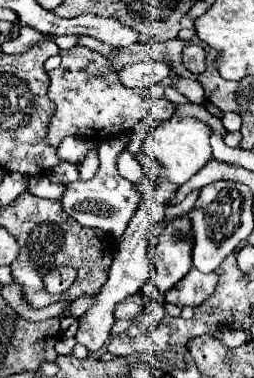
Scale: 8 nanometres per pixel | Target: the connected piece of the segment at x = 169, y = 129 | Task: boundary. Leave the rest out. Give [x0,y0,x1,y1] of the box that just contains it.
[142,118,211,186]

